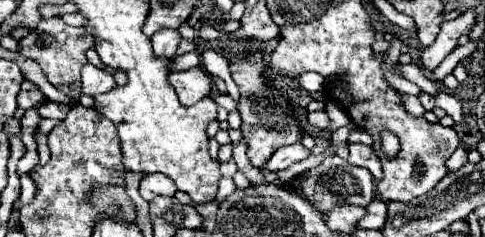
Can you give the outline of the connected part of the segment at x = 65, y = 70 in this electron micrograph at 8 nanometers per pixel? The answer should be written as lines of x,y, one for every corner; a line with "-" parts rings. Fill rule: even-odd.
62,28
58,38
52,38
40,30
34,30
34,32
26,34
24,38
20,38
20,44
18,44
18,52
22,56
38,62
42,66
44,76
48,78
48,82
52,86
80,82
80,70
88,62
86,52
90,48
94,48
94,34
90,34
90,30
86,30
86,28
70,28
70,30

